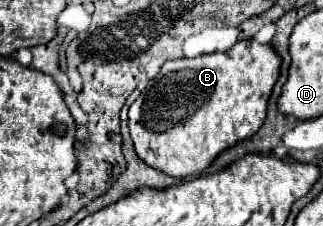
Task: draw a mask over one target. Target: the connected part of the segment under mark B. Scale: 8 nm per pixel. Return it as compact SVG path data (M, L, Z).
M256 39L238 41L234 47L222 53L166 61L160 73L148 83L148 87L140 93L128 111L130 135L138 157L142 157L150 167L160 169L172 177L202 173L220 151L252 137L262 127L270 93L280 77L280 67L282 57L274 45L258 43Z

